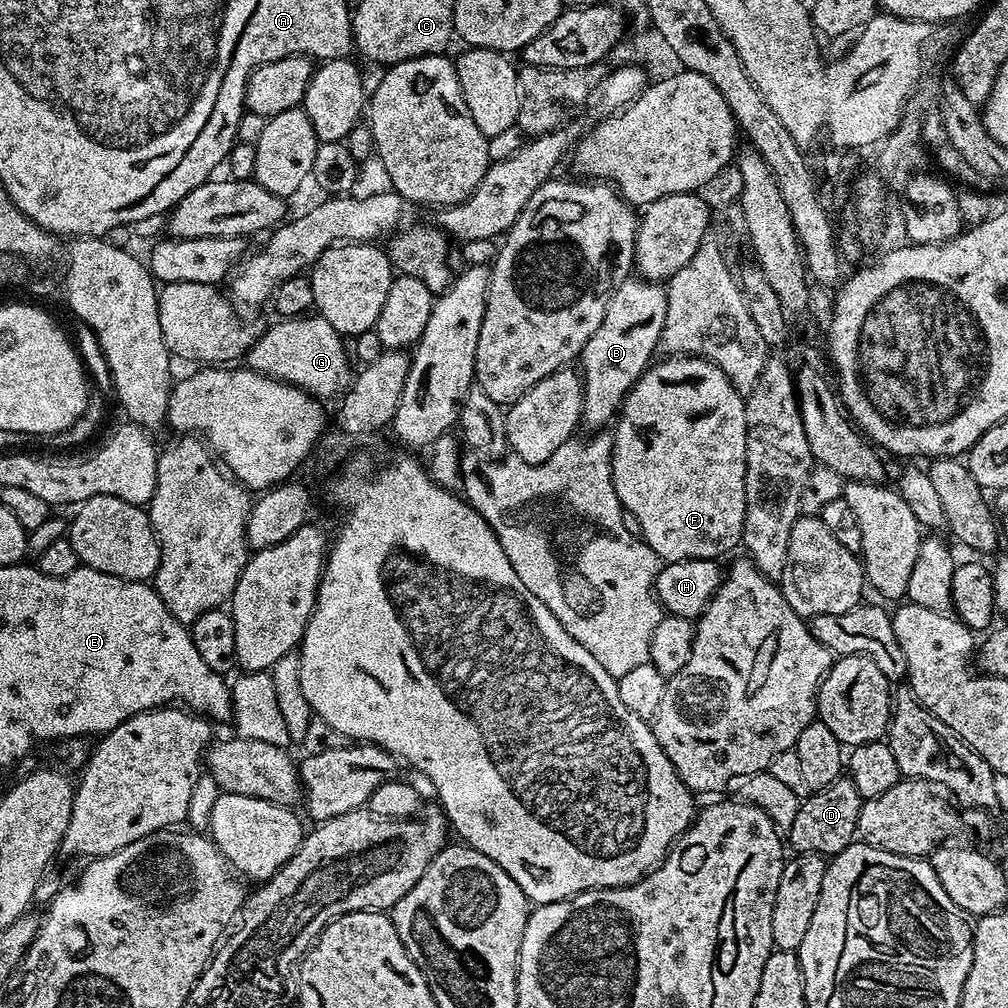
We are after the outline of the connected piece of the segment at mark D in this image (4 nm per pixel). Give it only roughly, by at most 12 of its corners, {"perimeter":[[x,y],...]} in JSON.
{"perimeter":[[842,774],[799,801],[793,853],[831,858],[857,839],[862,797]]}

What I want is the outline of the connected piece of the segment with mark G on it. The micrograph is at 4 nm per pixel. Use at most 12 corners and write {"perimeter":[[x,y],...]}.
{"perimeter":[[314,314],[286,318],[250,368],[324,400],[347,391],[345,341]]}

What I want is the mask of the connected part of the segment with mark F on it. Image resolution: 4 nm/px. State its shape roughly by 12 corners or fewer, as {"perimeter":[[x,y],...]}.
{"perimeter":[[657,359],[624,397],[612,481],[661,561],[746,518],[745,397]]}

